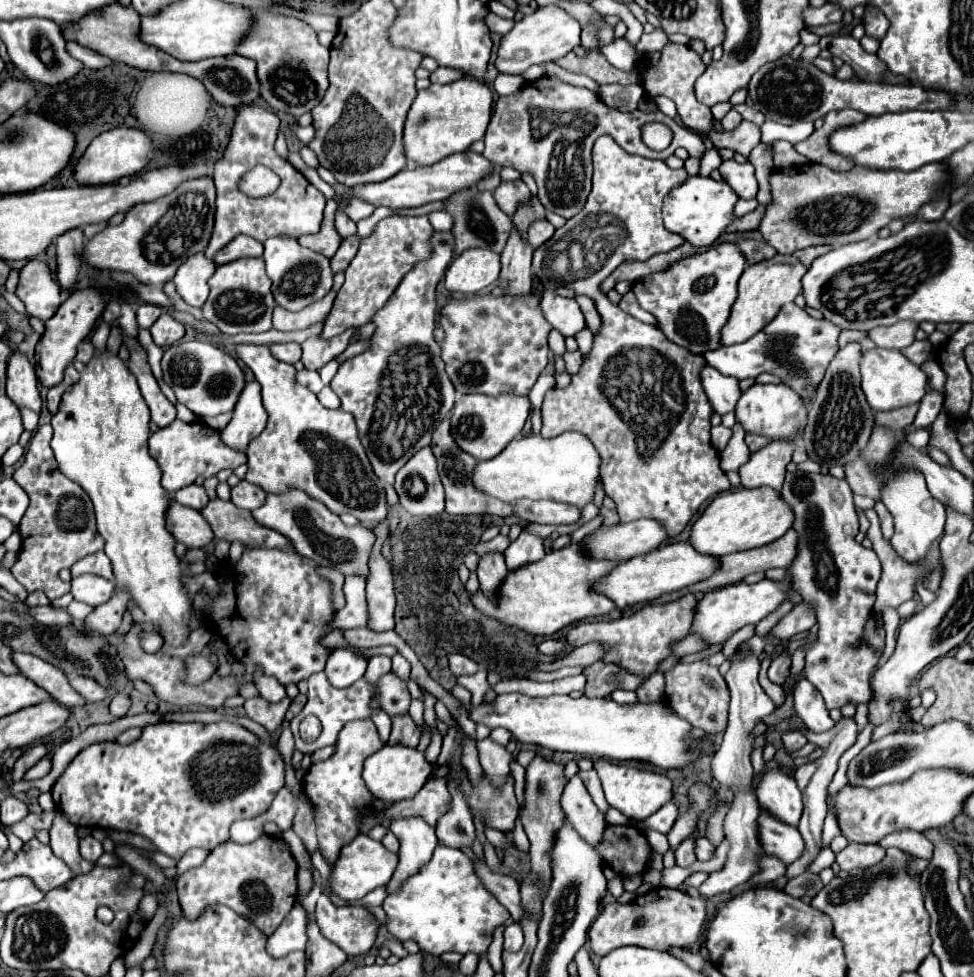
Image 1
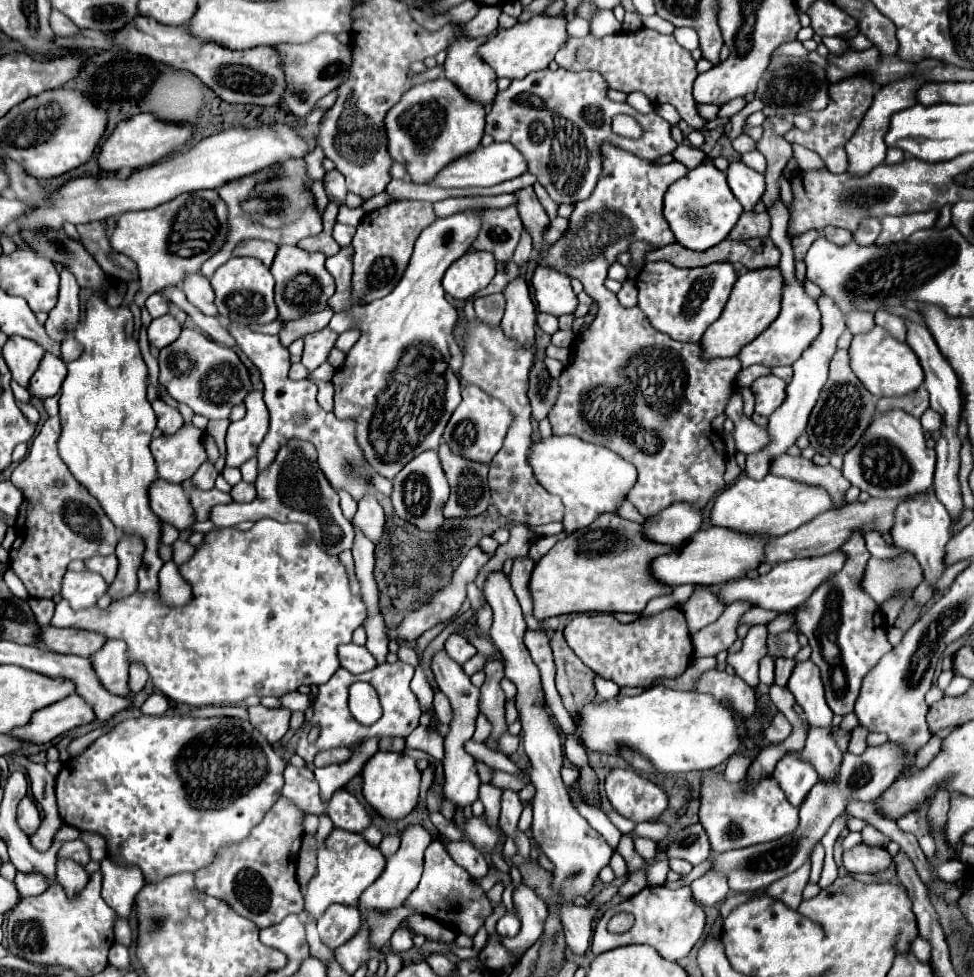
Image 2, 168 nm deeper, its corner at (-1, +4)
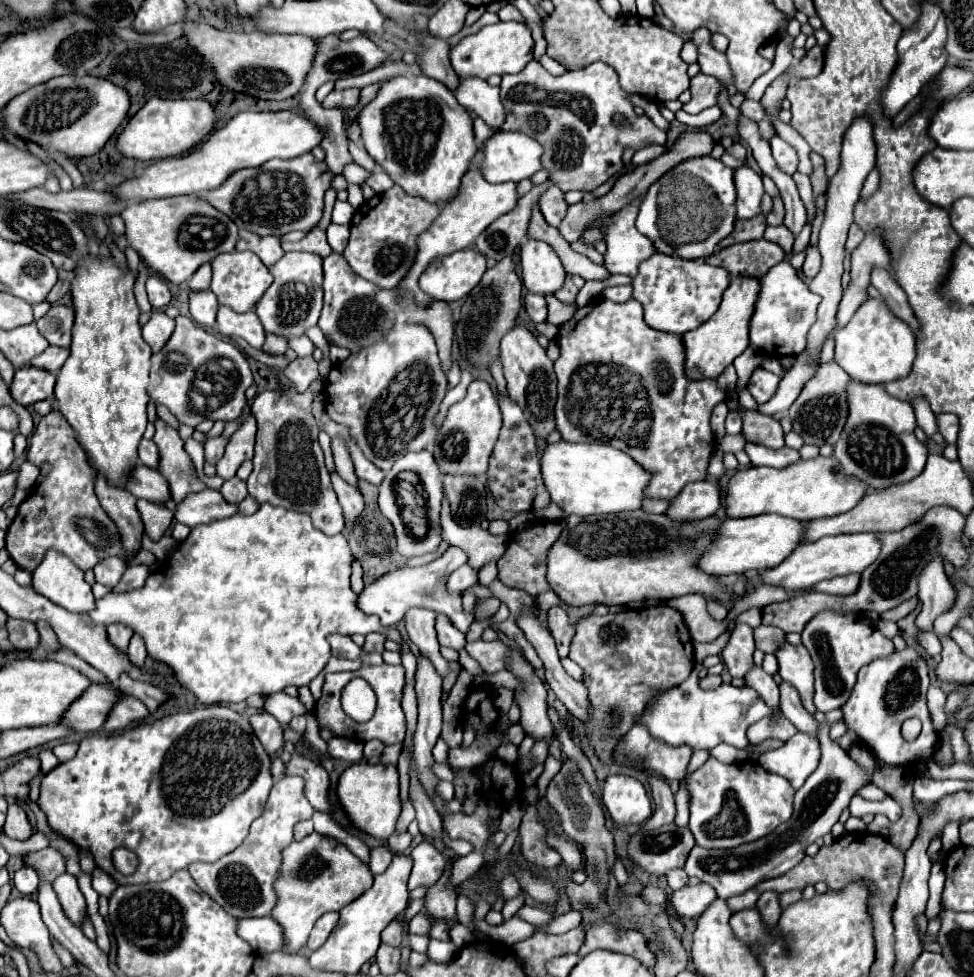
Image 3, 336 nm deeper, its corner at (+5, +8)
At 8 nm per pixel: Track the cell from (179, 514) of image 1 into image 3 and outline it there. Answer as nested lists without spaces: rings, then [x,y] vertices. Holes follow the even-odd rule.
[[[138,465],[132,469],[132,473],[126,481],[126,489],[134,497],[152,501],[156,505],[164,505],[170,499],[168,497],[168,481],[164,481],[164,477],[160,477],[158,469],[148,469],[144,465]]]

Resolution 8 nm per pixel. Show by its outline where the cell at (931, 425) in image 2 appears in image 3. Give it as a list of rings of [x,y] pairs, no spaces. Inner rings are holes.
[[[938,413],[936,415],[936,425],[938,425],[938,431],[940,435],[946,439],[946,443],[956,443],[956,417],[952,413]]]

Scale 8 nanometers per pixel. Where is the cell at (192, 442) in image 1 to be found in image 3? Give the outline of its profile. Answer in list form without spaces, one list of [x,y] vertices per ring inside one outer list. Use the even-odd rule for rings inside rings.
[[[142,439],[140,447],[138,447],[138,455],[140,455],[140,461],[142,461],[146,467],[158,469],[158,465],[160,465],[160,451],[158,451],[158,447],[156,447],[154,441]]]

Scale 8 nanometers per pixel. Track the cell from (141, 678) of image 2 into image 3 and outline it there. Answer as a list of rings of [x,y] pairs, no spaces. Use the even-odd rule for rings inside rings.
[[[134,635],[130,639],[130,645],[128,645],[128,659],[132,661],[132,665],[136,665],[138,669],[144,669],[144,661],[146,661],[146,649],[144,649],[144,643],[138,635]]]

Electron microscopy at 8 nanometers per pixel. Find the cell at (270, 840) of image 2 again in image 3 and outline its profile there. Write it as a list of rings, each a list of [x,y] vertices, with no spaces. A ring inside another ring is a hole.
[[[284,777],[274,783],[264,813],[252,823],[250,835],[232,853],[214,863],[194,863],[188,867],[200,891],[208,893],[222,909],[238,919],[266,917],[276,907],[274,881],[280,877],[280,855],[294,841],[294,825],[312,819],[314,809],[304,797],[304,781],[300,777]]]

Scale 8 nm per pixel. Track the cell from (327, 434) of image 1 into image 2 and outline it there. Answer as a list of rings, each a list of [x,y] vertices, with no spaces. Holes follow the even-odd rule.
[[[230,323],[228,331],[238,341],[238,347],[248,355],[248,359],[260,369],[262,381],[264,381],[264,401],[270,411],[270,431],[258,449],[260,471],[266,469],[266,465],[270,465],[270,461],[276,457],[278,447],[282,447],[282,441],[286,441],[290,437],[302,437],[316,445],[318,463],[322,465],[322,469],[324,469],[328,481],[334,485],[334,489],[348,491],[356,501],[364,493],[372,491],[372,485],[370,485],[372,469],[368,467],[366,459],[362,457],[362,449],[356,443],[354,423],[338,421],[334,417],[334,413],[324,413],[324,409],[316,403],[318,389],[312,381],[308,381],[308,379],[292,381],[288,377],[290,353],[286,347],[280,345],[278,337],[252,331],[248,325],[238,325],[238,323]]]

